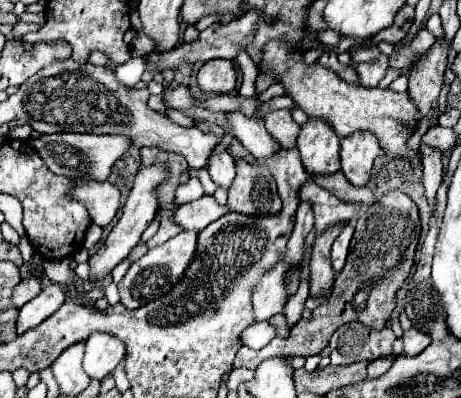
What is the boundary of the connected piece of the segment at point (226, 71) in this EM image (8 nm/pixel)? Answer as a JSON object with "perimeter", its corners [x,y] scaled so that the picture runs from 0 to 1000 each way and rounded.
{"perimeter":[[[458,148],[449,153],[432,183],[427,183],[427,209],[436,229],[458,229],[462,234],[501,234],[510,224],[510,173],[497,148]]]}

